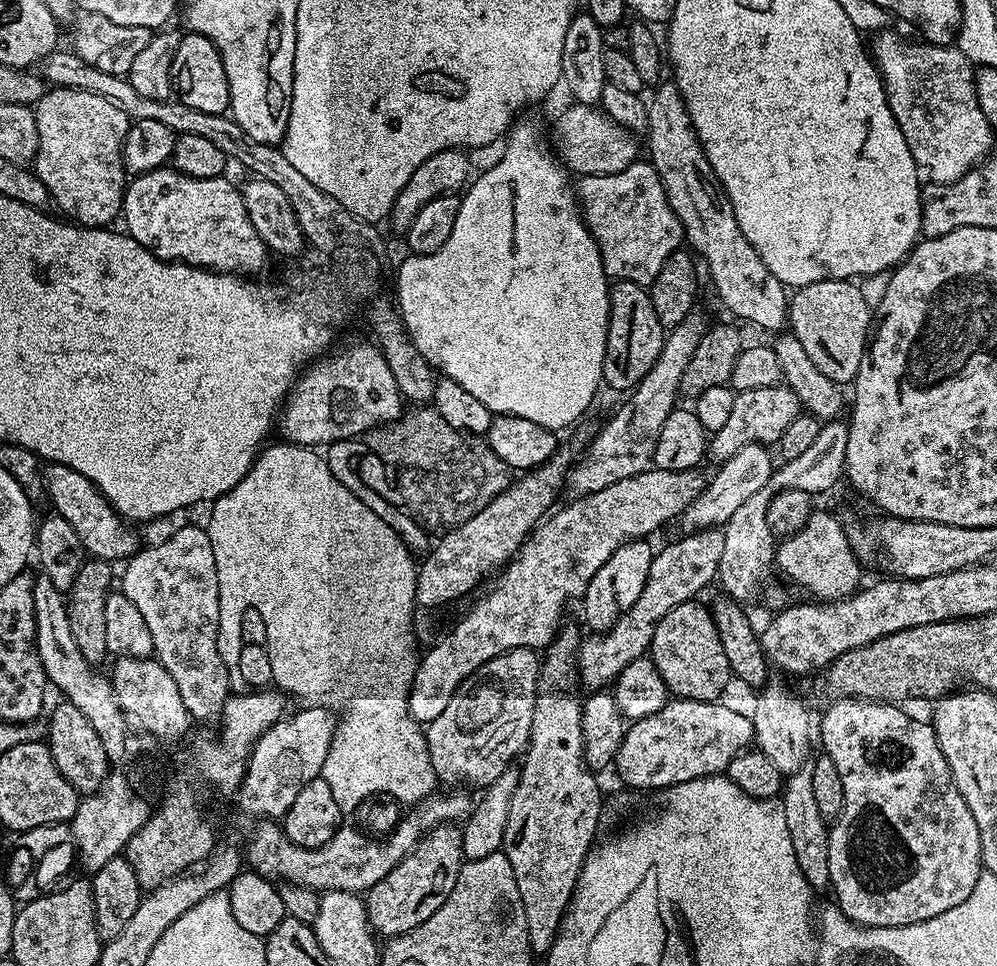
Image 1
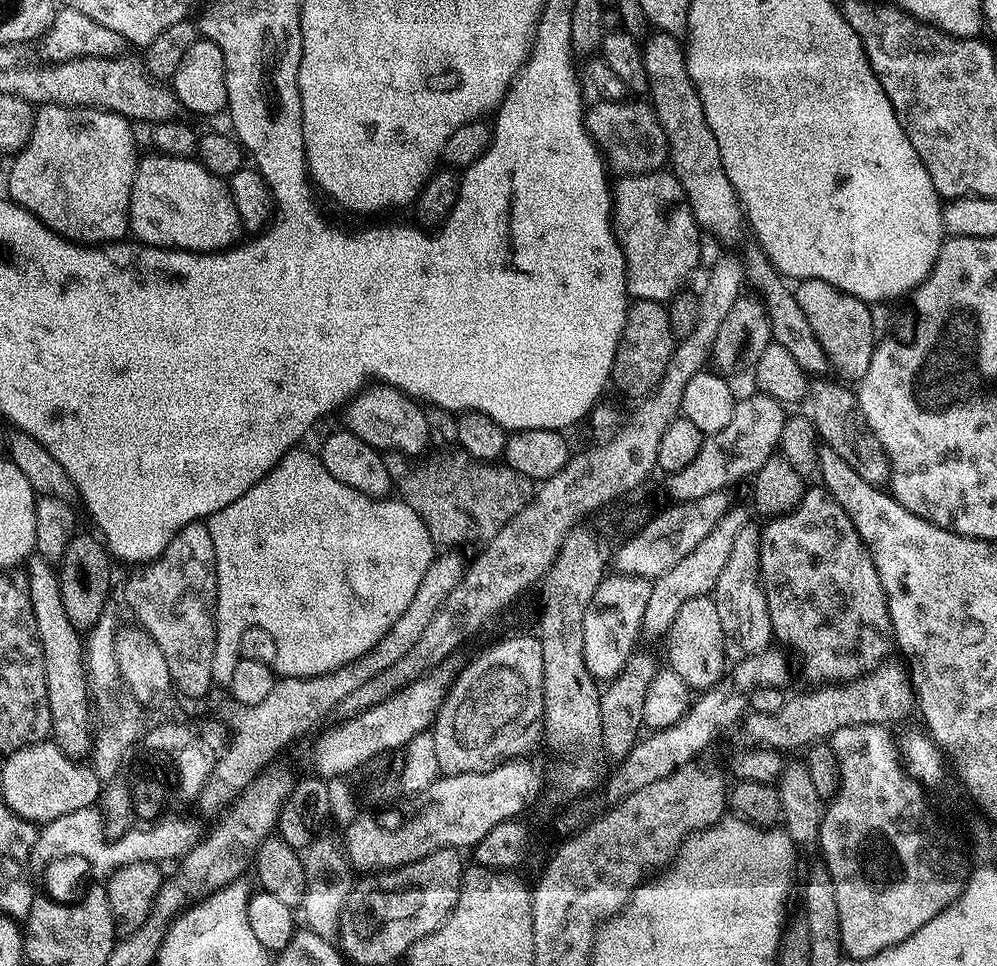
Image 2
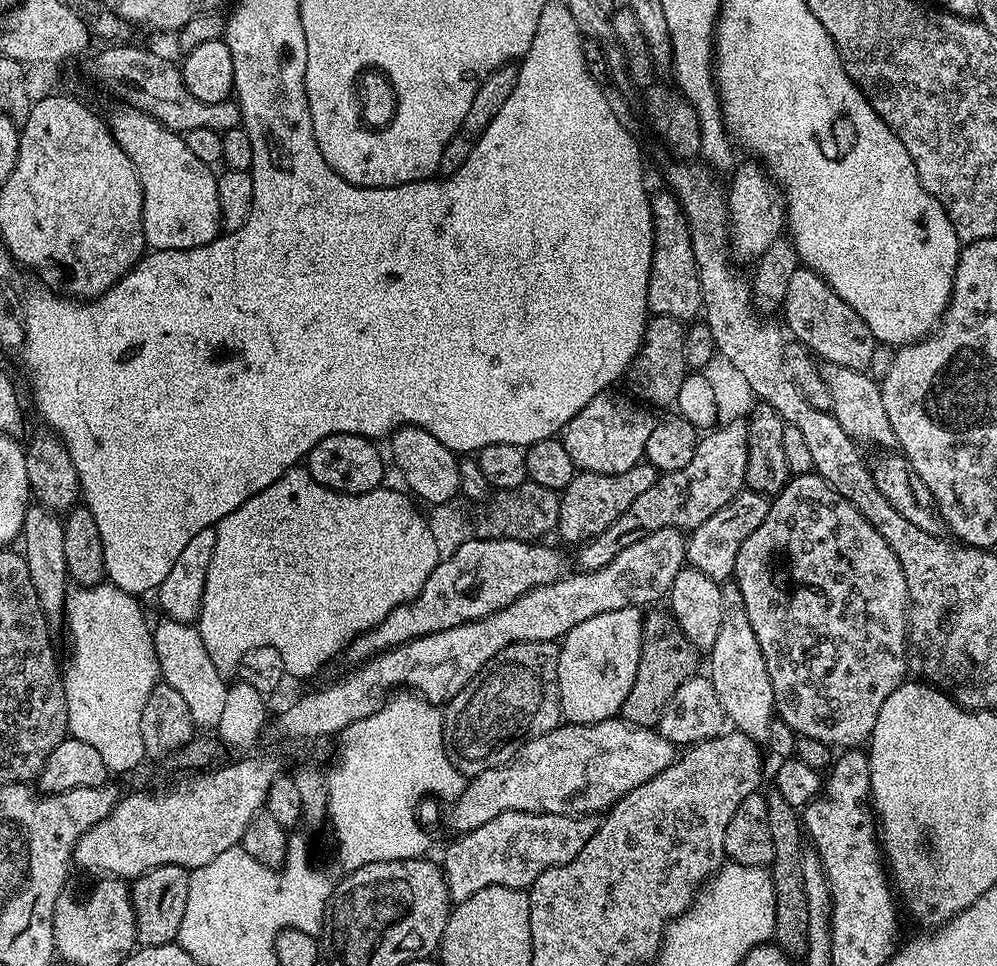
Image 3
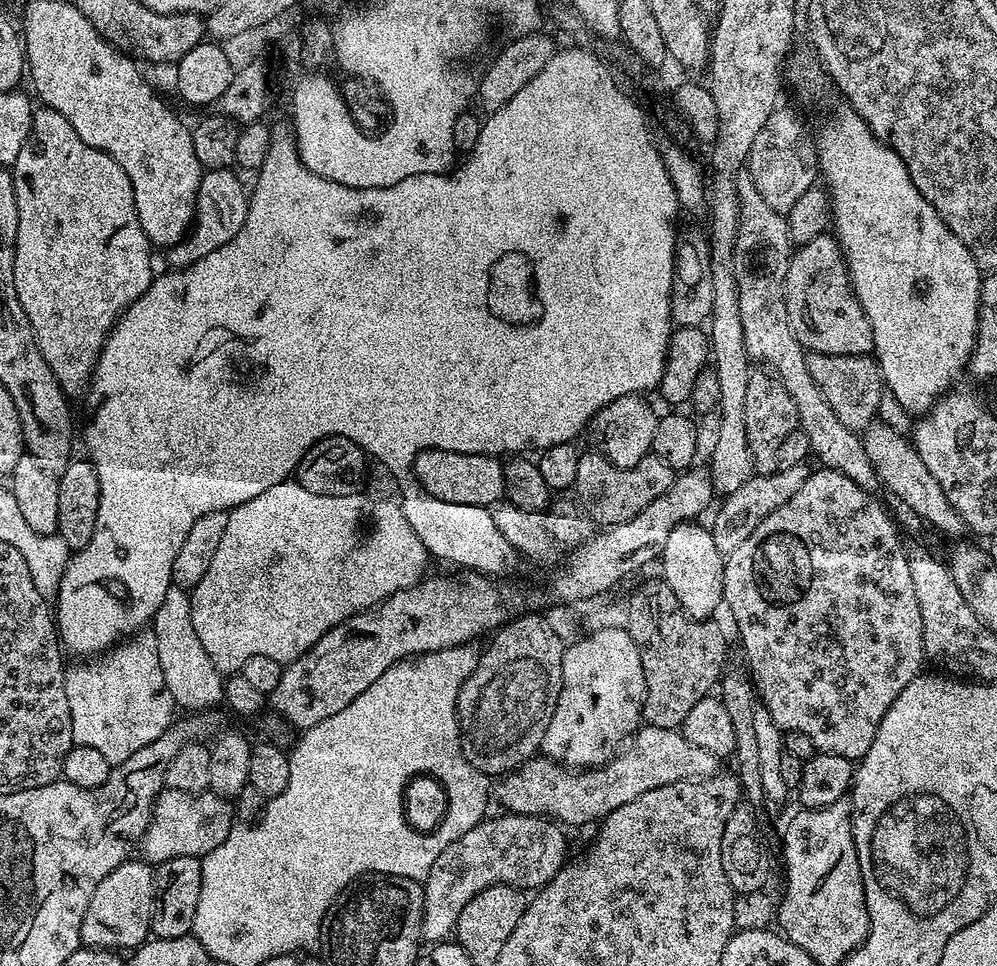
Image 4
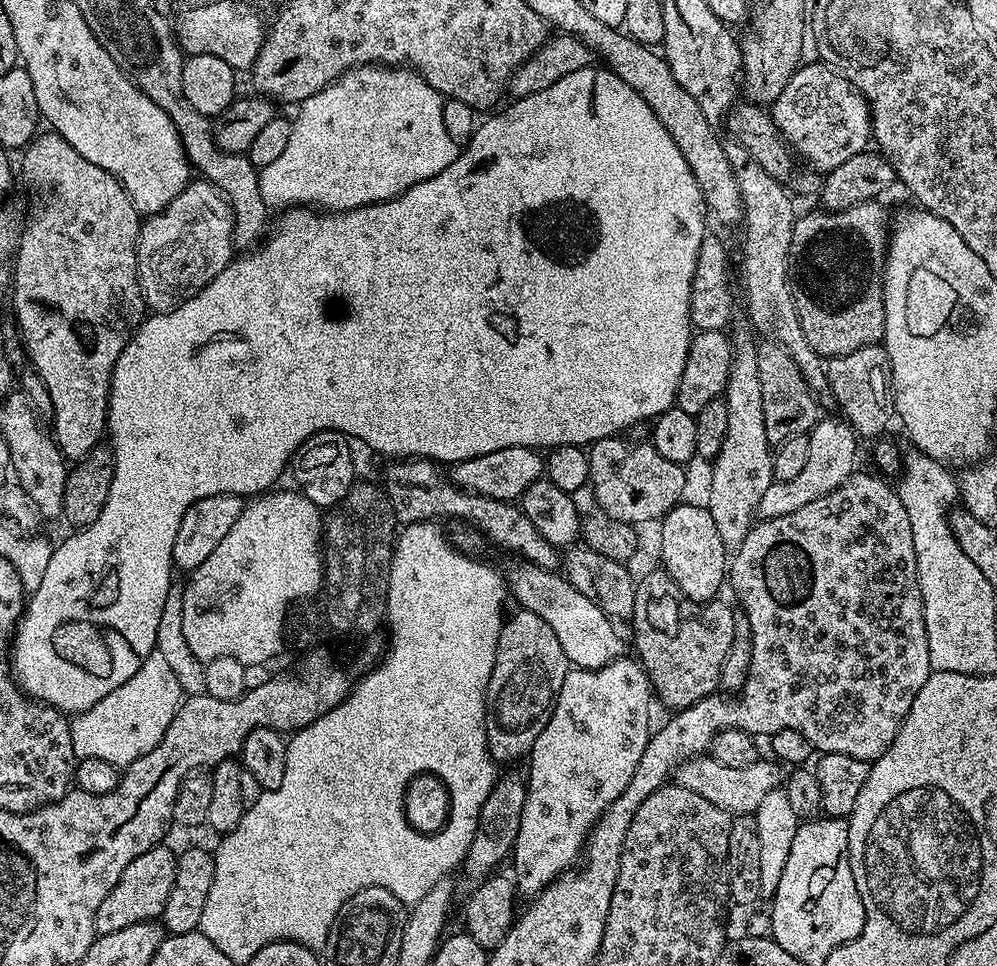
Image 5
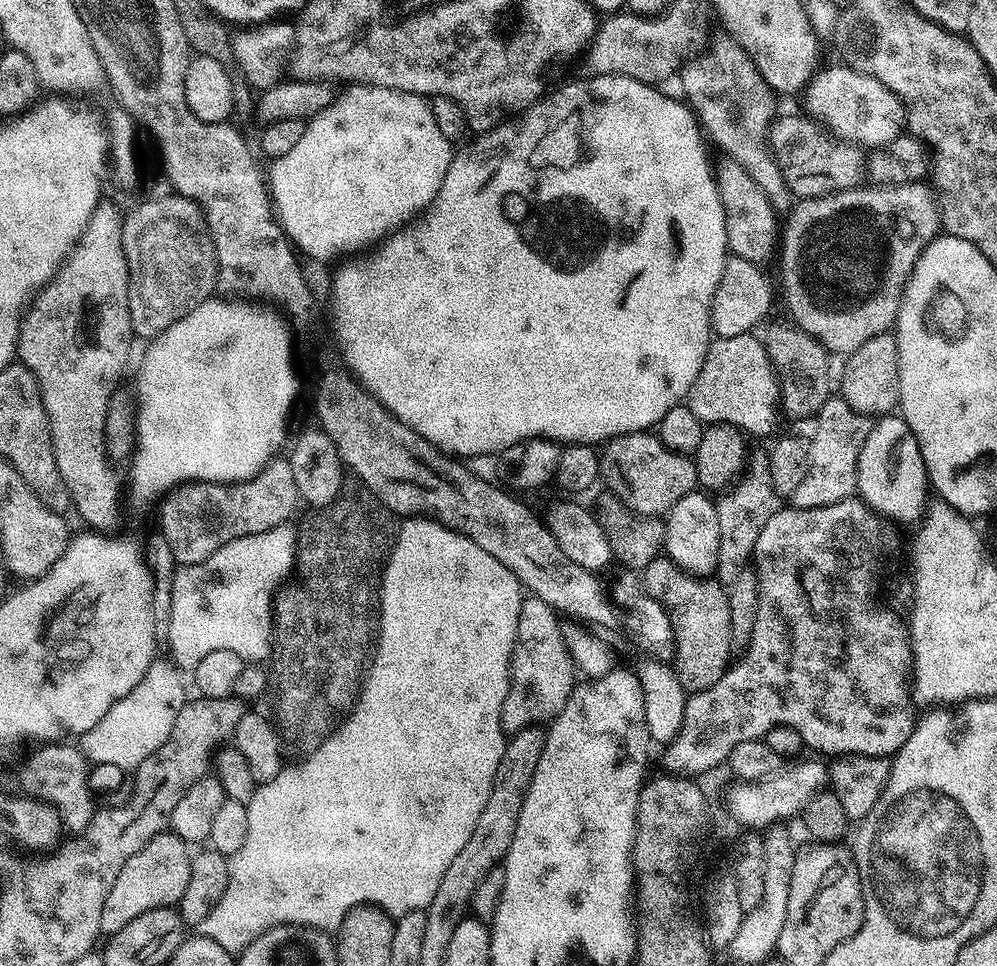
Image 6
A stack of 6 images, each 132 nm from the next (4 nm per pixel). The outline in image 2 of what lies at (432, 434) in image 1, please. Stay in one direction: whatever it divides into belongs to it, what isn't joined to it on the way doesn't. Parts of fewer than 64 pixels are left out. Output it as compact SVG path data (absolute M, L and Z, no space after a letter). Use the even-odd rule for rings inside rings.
M392 454L386 460L388 466L388 473L392 479L395 491L409 504L413 510L422 518L422 522L426 522L426 530L430 530L432 539L436 541L437 545L444 546L444 544L476 544L475 546L483 546L488 541L494 538L494 534L498 534L498 530L502 530L502 526L506 526L506 522L510 522L510 518L514 518L514 514L518 514L524 507L532 500L534 491L533 481L527 480L522 474L518 474L518 470L509 468L503 463L496 462L481 462L472 459L470 456L457 454L453 460L444 460L441 464L420 464L424 462L413 462L411 459L405 458L400 454Z

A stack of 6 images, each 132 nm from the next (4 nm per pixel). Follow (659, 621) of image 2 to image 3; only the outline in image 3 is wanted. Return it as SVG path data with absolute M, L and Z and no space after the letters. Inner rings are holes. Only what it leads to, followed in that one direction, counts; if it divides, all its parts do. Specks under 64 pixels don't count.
M751 490L740 491L726 506L722 506L714 514L710 514L710 518L706 518L706 522L691 529L686 540L687 563L691 567L702 570L702 574L706 574L718 582L727 581L735 573L738 550L742 546L742 542L746 542L746 538L750 534L754 534L754 530L758 530L758 526L762 526L768 513L769 503L767 495Z

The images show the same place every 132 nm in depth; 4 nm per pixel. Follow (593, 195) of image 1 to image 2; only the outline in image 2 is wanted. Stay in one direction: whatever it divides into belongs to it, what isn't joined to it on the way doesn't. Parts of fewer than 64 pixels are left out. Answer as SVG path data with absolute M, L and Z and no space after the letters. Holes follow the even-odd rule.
M661 170L637 176L620 176L614 184L612 228L626 262L628 294L633 301L653 300L659 304L671 302L681 295L684 283L692 271L700 265L700 236L702 229L697 224L692 207L688 205L682 186L671 171Z

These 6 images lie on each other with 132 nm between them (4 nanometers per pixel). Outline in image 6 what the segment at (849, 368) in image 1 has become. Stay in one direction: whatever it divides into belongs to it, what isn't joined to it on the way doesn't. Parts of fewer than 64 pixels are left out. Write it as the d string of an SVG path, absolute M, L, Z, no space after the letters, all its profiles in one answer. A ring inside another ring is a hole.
M927 183L880 184L874 186L876 188L868 187L848 188L844 192L832 192L828 196L809 196L797 199L787 213L787 215L789 214L788 221L785 219L782 224L782 235L778 245L778 261L780 260L780 284L784 287L784 300L788 303L789 314L787 313L787 315L790 317L791 323L806 334L810 334L830 354L836 354L836 352L850 354L854 350L858 350L858 346L862 346L862 342L870 342L870 338L889 331L895 325L896 316L900 312L900 303L906 290L906 282L910 278L922 250L942 232L938 196Z

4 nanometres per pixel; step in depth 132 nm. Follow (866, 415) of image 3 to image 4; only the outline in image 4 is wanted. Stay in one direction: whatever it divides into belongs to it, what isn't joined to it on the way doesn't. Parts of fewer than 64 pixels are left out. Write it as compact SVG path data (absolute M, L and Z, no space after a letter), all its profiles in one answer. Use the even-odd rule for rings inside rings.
M873 422L870 427L865 428L862 439L866 458L870 458L870 462L874 466L877 481L883 487L885 484L901 500L899 503L903 507L914 510L914 514L918 514L925 525L933 524L938 531L948 536L956 536L952 538L960 538L963 537L960 535L965 535L966 529L962 518L956 513L954 506L950 506L950 502L946 498L942 486L938 486L934 474L930 474L930 470L926 470L926 462L922 462L922 458L916 452L915 443L883 422Z

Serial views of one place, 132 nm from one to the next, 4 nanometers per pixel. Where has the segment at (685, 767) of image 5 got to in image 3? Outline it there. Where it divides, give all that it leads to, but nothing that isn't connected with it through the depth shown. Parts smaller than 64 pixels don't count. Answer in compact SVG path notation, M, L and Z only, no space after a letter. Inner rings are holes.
M623 718L603 720L597 724L561 723L546 734L525 742L508 763L480 772L465 783L463 792L451 805L453 833L478 830L478 826L486 826L490 818L498 818L498 814L503 812L541 812L563 816L603 813L630 790L642 786L642 782L650 782L650 778L666 770L677 756L677 745L671 744L659 730L630 724Z

